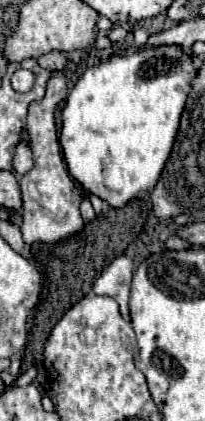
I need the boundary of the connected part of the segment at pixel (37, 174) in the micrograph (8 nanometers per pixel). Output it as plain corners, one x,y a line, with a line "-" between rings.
53,72
47,94
43,100
33,102
29,108
27,118
27,132
31,136
29,146
33,150
35,166
21,178
21,192
23,192
23,224
21,234
27,244
33,242
59,242
61,238
67,238
83,228
83,218
79,214
79,202
81,192
77,190
73,178
67,172
67,166
61,156
61,146
57,138
55,118
53,112
57,104
67,96
67,80
63,72

